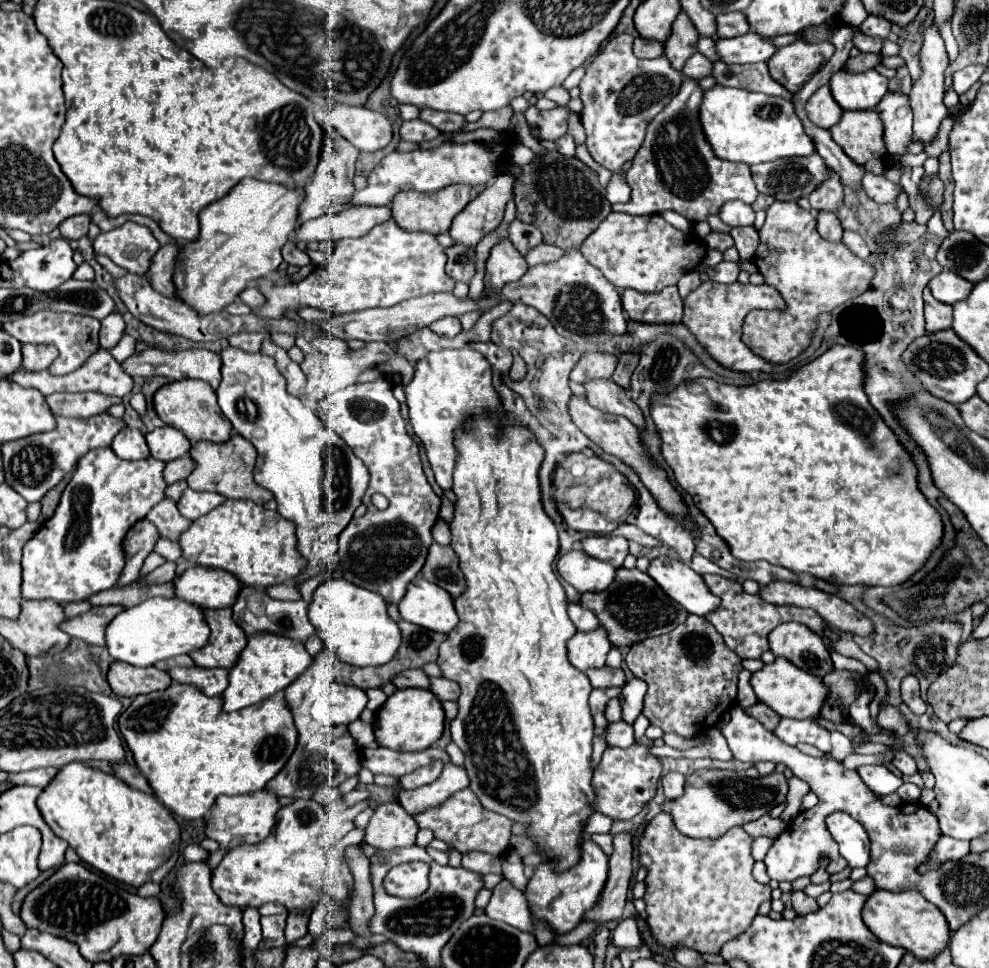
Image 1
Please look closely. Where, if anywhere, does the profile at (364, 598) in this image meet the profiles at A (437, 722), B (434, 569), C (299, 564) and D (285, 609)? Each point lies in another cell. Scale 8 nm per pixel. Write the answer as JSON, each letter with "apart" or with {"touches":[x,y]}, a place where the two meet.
{"A":"apart","B":"apart","C":"apart","D":{"touches":[310,621]}}

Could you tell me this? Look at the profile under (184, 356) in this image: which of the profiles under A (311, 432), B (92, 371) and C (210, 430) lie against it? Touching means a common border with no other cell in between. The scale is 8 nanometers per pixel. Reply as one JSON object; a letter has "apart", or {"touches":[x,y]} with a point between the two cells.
{"A":{"touches":[220,371]},"B":{"touches":[126,372]},"C":{"touches":[197,379]}}

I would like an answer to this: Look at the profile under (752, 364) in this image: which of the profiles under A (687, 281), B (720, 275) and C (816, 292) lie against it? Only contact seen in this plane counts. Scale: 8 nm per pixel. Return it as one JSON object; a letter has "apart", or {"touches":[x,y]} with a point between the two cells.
{"A":{"touches":[691,291]},"B":{"touches":[721,282]},"C":{"touches":[764,309]}}

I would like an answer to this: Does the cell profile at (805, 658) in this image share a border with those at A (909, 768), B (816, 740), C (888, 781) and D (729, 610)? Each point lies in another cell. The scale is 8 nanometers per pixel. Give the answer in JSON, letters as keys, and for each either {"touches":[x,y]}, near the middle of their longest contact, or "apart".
{"A":"apart","B":"apart","C":"apart","D":{"touches":[803,625]}}

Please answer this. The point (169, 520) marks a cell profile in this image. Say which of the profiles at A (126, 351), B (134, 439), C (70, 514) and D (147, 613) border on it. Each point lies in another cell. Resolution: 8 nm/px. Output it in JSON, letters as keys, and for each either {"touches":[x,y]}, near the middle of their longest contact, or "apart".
{"A":"apart","B":"apart","C":{"touches":[153,506]},"D":"apart"}

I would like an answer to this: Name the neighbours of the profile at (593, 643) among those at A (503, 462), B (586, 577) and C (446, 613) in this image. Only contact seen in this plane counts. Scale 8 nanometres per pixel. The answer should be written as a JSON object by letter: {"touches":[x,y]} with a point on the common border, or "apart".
{"A":{"touches":[567,655]},"B":"apart","C":"apart"}

